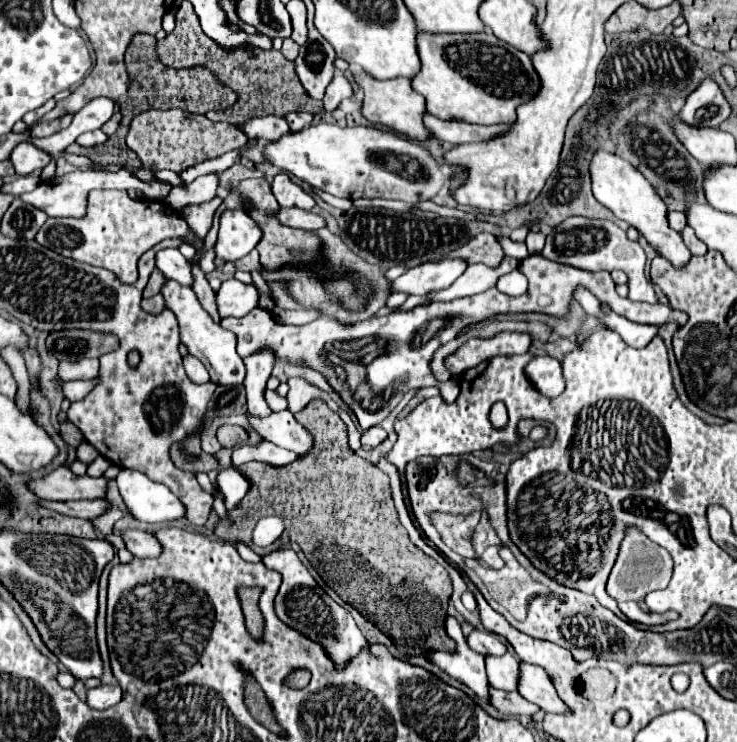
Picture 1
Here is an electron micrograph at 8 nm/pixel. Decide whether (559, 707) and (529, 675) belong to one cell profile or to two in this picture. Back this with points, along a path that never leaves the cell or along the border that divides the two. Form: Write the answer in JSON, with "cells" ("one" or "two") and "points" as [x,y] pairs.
{"cells":"one","points":[[542,694]]}

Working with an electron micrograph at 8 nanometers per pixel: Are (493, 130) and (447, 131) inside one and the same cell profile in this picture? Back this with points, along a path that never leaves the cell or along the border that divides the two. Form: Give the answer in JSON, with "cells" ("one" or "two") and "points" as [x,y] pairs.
{"cells":"one","points":[[470,130]]}

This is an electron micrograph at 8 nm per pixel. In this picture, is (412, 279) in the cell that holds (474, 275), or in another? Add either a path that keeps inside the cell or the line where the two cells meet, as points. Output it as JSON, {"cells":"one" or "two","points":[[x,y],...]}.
{"cells":"two","points":[[427,295],[434,291],[449,288],[459,276],[465,273],[468,265]]}

